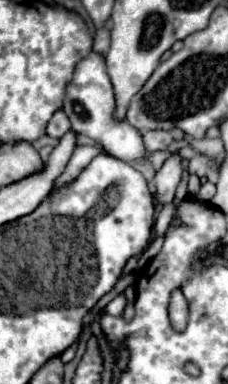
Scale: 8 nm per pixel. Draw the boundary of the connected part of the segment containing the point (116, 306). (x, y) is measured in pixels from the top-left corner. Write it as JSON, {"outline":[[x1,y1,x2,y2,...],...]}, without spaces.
{"outline":[[122,291,122,293,118,293,116,299,112,299,112,301,106,305,106,311,108,311,110,315,120,315,120,313,124,311,124,307,126,307,126,297,124,297,124,291]]}

